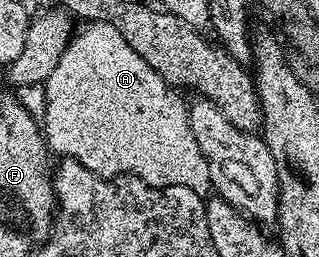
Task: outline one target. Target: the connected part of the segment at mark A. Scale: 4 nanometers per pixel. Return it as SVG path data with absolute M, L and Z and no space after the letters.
M99 24L95 26L86 26L82 33L75 35L71 39L70 45L66 48L64 54L60 58L60 62L56 66L56 70L52 70L52 74L46 79L44 91L46 91L46 124L44 120L44 135L46 138L46 146L51 153L57 154L59 157L67 160L75 160L83 164L88 170L92 170L92 174L97 176L105 176L113 178L116 176L138 176L146 184L150 184L154 188L167 188L168 186L188 186L188 190L192 190L196 194L200 194L204 198L209 197L212 192L210 175L208 174L208 162L204 158L204 154L200 154L200 146L196 146L196 137L192 134L192 126L190 125L190 113L187 105L182 105L182 100L177 91L171 90L160 78L160 74L156 74L156 70L152 70L148 66L148 62L144 62L144 58L140 54L136 54L136 50L132 50L132 46L128 46L128 42L124 42L124 34L120 34L120 30L116 30L110 24Z

